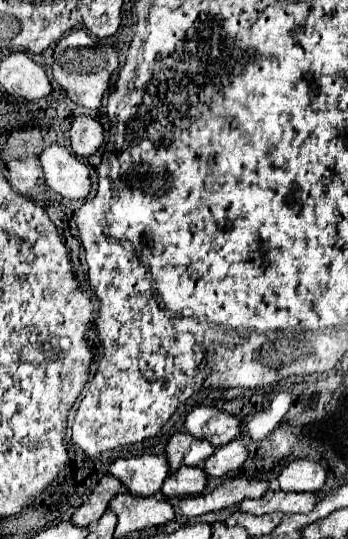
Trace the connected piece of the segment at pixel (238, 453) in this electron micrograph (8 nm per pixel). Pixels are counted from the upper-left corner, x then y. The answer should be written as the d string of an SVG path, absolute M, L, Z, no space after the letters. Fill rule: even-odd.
M242 438L232 440L228 446L220 446L206 462L204 462L204 472L208 476L224 476L228 472L238 470L248 458L248 448Z

